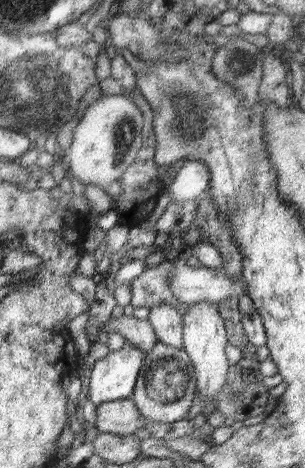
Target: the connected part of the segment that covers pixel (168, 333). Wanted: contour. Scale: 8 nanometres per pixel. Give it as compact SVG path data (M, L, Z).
M156 305L150 309L146 319L155 330L158 341L174 348L181 348L183 343L182 313L172 305Z

